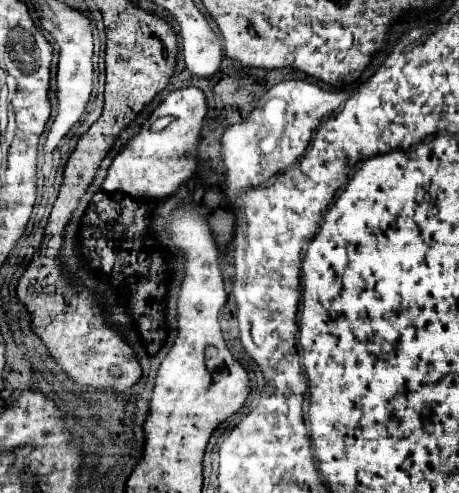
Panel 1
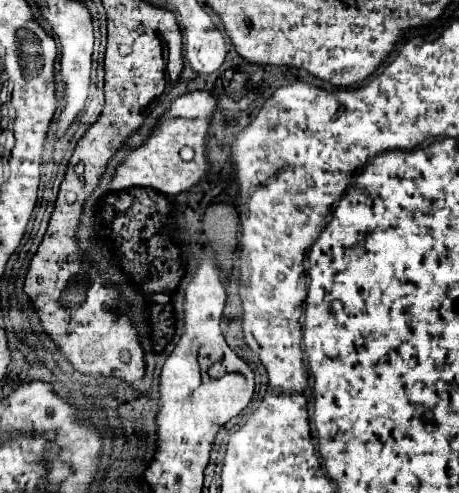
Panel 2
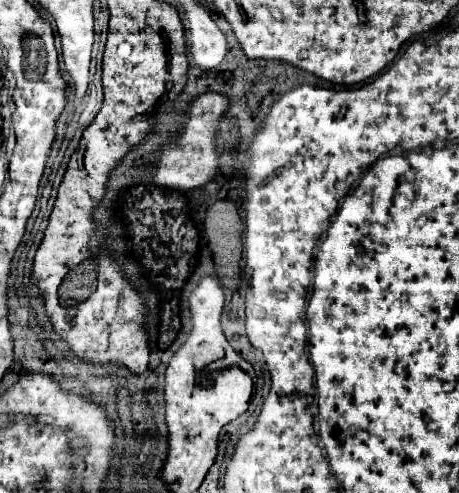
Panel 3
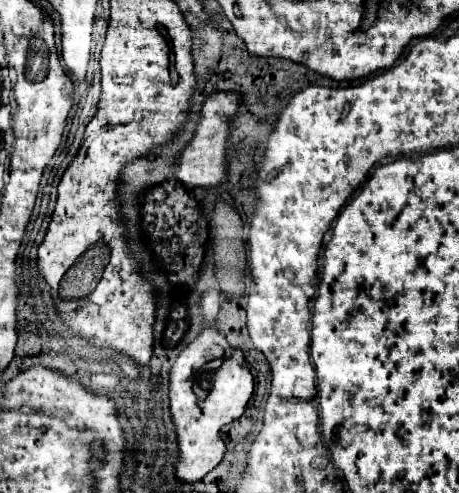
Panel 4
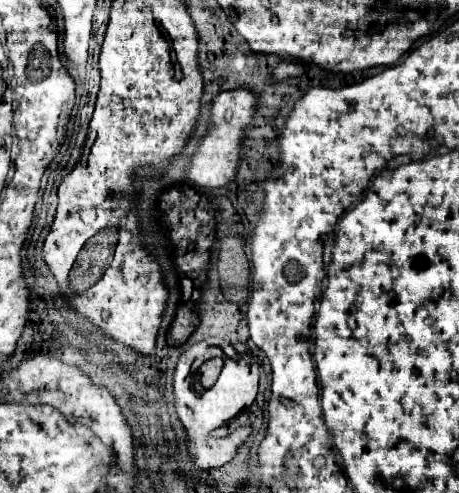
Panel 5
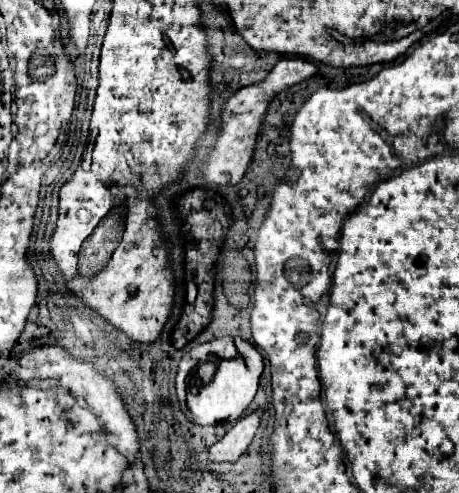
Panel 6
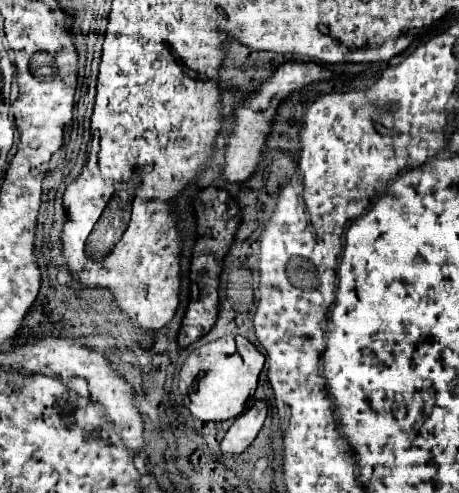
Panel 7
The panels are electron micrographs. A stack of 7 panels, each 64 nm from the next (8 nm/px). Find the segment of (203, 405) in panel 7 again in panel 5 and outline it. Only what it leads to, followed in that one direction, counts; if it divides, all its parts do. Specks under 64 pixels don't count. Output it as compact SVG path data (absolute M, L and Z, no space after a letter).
M188 352L182 354L182 358L176 366L176 372L174 372L174 394L176 394L174 404L176 404L176 414L188 436L188 452L190 452L192 464L196 468L200 468L200 470L220 468L228 460L232 460L232 456L236 454L236 448L240 446L240 440L238 442L220 440L210 434L216 428L220 428L222 424L228 424L230 420L234 420L244 408L248 408L254 402L256 392L258 392L258 382L254 382L254 378L250 374L250 362L246 360L246 356L238 356L238 358L224 358L224 370L222 370L220 378L216 380L216 384L212 388L204 390L202 396L196 396Z

